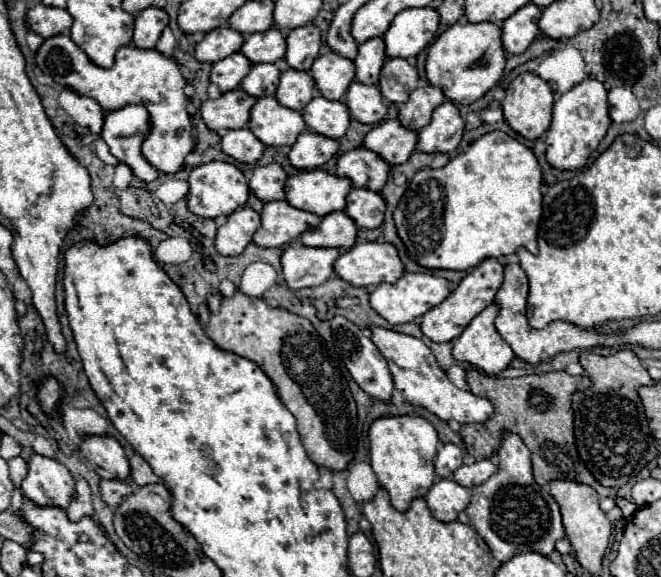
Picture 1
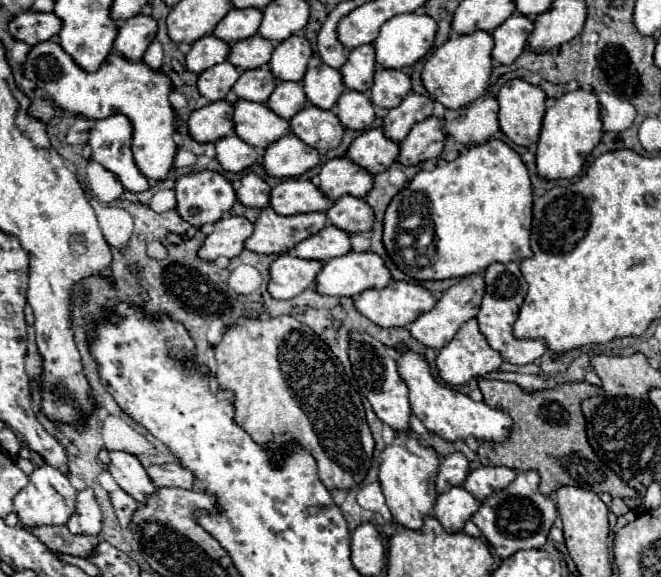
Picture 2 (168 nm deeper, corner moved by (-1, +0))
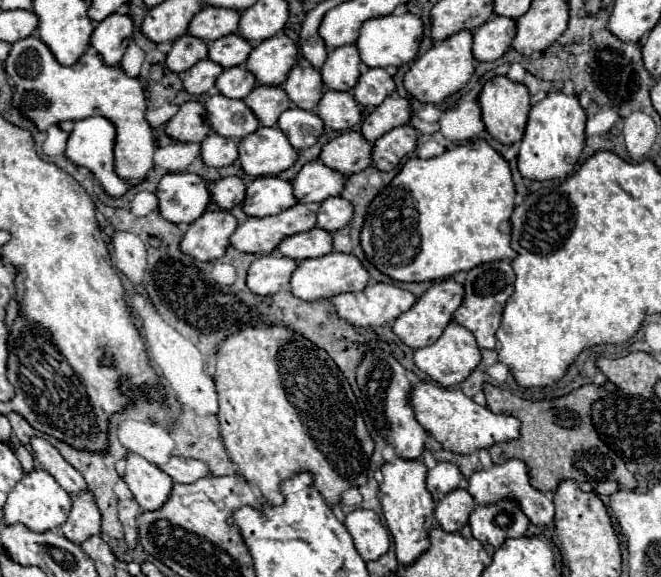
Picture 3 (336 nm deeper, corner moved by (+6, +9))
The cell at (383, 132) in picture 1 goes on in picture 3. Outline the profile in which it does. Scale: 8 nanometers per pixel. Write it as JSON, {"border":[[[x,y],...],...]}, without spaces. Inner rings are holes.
{"border":[[[346,131],[322,147],[318,161],[338,171],[340,175],[350,177],[370,167],[370,155],[372,143],[368,143],[358,131]]]}

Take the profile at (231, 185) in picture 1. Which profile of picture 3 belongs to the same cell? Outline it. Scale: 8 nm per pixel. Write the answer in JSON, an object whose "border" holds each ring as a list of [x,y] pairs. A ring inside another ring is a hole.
{"border":[[[166,173],[156,189],[158,213],[170,223],[196,221],[210,203],[206,181],[194,173]]]}

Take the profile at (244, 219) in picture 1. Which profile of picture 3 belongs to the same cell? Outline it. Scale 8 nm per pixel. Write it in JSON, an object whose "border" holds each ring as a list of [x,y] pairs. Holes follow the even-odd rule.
{"border":[[[206,211],[190,223],[180,241],[180,249],[198,261],[220,259],[228,249],[228,239],[236,231],[236,225],[236,219],[228,211]]]}

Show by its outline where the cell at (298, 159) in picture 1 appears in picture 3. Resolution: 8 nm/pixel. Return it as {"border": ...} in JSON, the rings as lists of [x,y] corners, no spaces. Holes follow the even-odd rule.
{"border":[[[258,127],[238,141],[238,159],[246,175],[278,175],[296,161],[296,149],[276,127]]]}

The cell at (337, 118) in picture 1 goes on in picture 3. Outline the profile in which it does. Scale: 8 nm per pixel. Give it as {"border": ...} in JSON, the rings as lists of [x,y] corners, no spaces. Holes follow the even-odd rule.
{"border":[[[290,107],[280,115],[278,129],[288,137],[290,145],[294,145],[294,149],[300,151],[318,141],[318,137],[324,131],[324,125],[312,111]]]}

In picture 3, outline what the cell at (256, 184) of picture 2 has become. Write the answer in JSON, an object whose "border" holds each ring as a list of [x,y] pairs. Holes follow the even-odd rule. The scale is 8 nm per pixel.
{"border":[[[238,177],[218,179],[210,189],[212,201],[224,211],[230,211],[232,207],[240,205],[244,201],[244,193],[246,193],[246,185]]]}

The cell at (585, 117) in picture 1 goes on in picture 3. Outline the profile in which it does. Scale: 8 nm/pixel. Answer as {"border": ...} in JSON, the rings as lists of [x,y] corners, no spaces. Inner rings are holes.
{"border":[[[548,93],[546,99],[530,109],[526,131],[518,149],[520,175],[530,181],[552,181],[568,177],[574,171],[574,165],[584,147],[584,123],[586,113],[574,95]]]}

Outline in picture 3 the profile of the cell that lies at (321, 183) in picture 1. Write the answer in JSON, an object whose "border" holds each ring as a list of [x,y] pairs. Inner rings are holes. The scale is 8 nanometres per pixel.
{"border":[[[258,177],[246,187],[242,211],[248,217],[268,217],[278,215],[292,205],[296,205],[296,197],[292,195],[290,181],[278,177]]]}

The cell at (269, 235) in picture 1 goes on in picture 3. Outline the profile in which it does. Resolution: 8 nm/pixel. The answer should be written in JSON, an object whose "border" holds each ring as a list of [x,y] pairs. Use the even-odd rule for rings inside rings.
{"border":[[[298,203],[272,217],[248,217],[230,237],[230,245],[242,253],[268,255],[278,247],[282,239],[310,231],[316,225],[318,209],[318,203]]]}

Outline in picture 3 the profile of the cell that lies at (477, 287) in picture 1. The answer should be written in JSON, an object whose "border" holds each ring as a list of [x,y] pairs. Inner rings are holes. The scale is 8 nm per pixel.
{"border":[[[454,279],[438,281],[412,305],[412,309],[408,309],[406,313],[402,313],[394,321],[392,331],[398,335],[398,339],[404,345],[408,345],[412,349],[428,347],[428,345],[432,345],[442,335],[442,331],[446,329],[446,325],[452,321],[452,313],[458,309],[458,305],[462,305],[462,297],[464,297],[464,289]]]}

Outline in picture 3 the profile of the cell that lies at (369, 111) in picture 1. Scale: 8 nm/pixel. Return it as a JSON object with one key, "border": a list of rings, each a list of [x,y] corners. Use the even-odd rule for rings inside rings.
{"border":[[[326,91],[316,107],[316,115],[324,121],[326,129],[332,131],[350,131],[360,123],[360,107],[354,101],[354,97],[350,93],[342,93],[342,91]]]}

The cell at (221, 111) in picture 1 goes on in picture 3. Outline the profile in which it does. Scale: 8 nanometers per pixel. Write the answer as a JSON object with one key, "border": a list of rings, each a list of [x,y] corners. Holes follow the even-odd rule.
{"border":[[[198,101],[182,103],[178,113],[166,123],[164,133],[180,143],[200,143],[210,133],[204,115],[206,109]]]}

